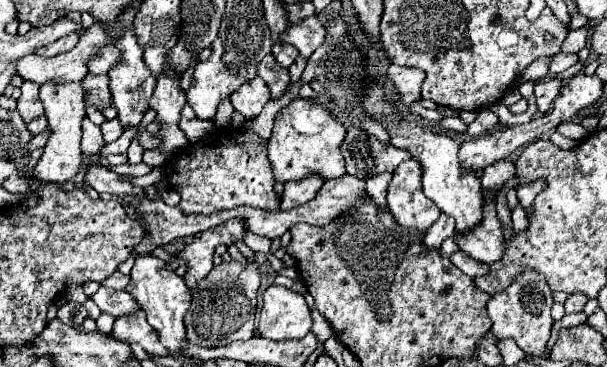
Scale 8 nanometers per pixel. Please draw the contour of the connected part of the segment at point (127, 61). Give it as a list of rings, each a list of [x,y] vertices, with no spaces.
[[[128,26],[124,28],[122,36],[112,36],[112,44],[120,50],[120,64],[116,64],[116,68],[112,68],[112,72],[108,72],[110,76],[110,90],[112,90],[112,102],[118,110],[118,120],[124,128],[128,126],[138,126],[144,112],[148,110],[148,100],[156,88],[156,78],[152,76],[152,72],[146,68],[144,60],[142,60],[142,48],[136,42],[134,36],[134,28]]]

